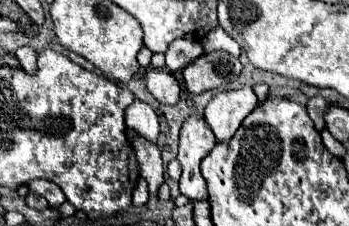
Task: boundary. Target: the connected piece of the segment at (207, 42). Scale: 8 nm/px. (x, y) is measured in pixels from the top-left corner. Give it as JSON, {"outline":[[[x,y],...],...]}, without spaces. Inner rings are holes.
{"outline":[[[218,25],[201,39],[204,52],[210,53],[216,50],[224,50],[235,57],[241,54],[241,46]]]}

